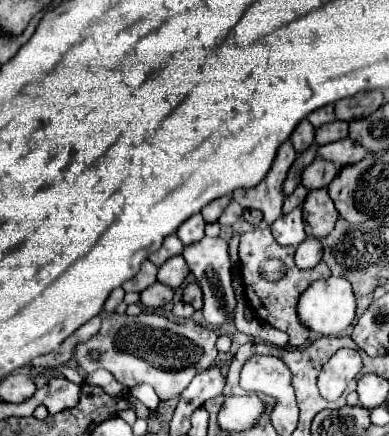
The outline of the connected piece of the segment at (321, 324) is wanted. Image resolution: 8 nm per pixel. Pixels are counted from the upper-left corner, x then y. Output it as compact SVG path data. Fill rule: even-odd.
M328 277L322 281L314 281L298 299L298 319L300 323L316 333L322 335L338 335L342 333L346 327L350 327L350 323L354 321L354 313L356 313L356 301L354 301L354 293L352 293L352 285L348 279L344 277Z

